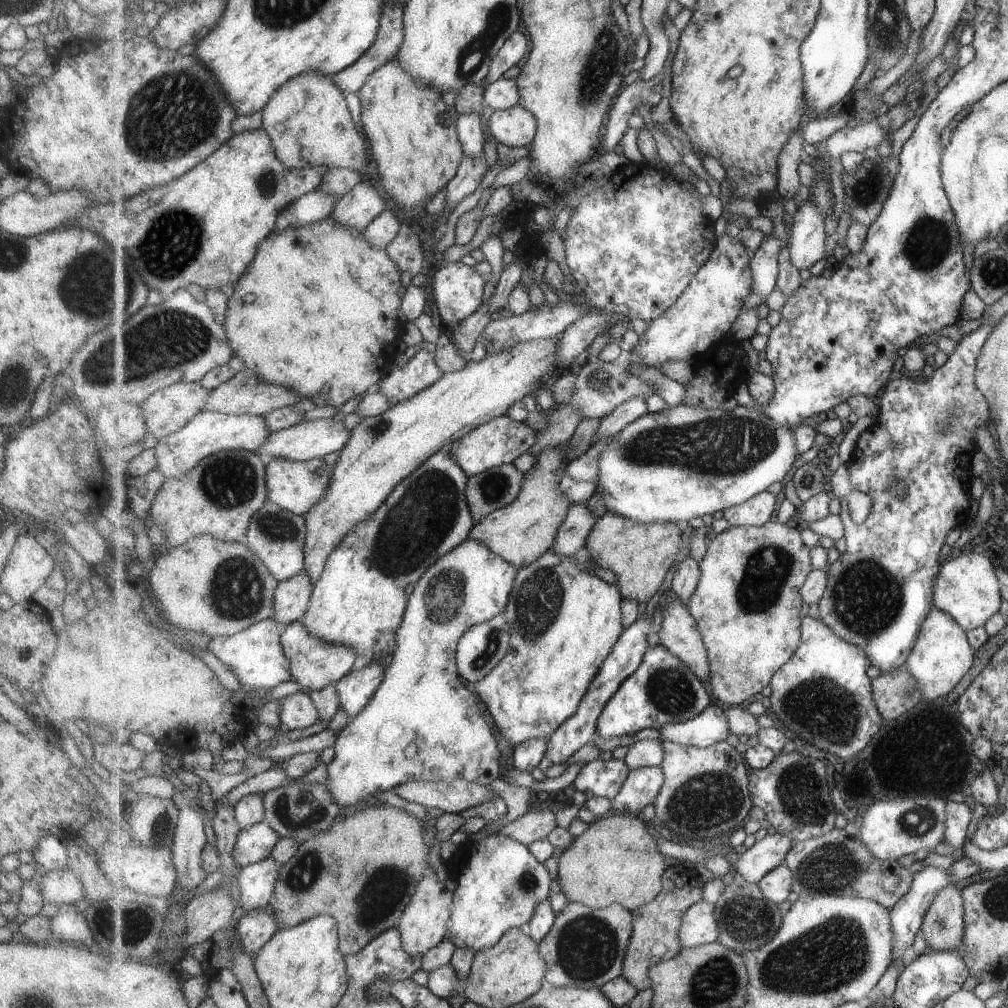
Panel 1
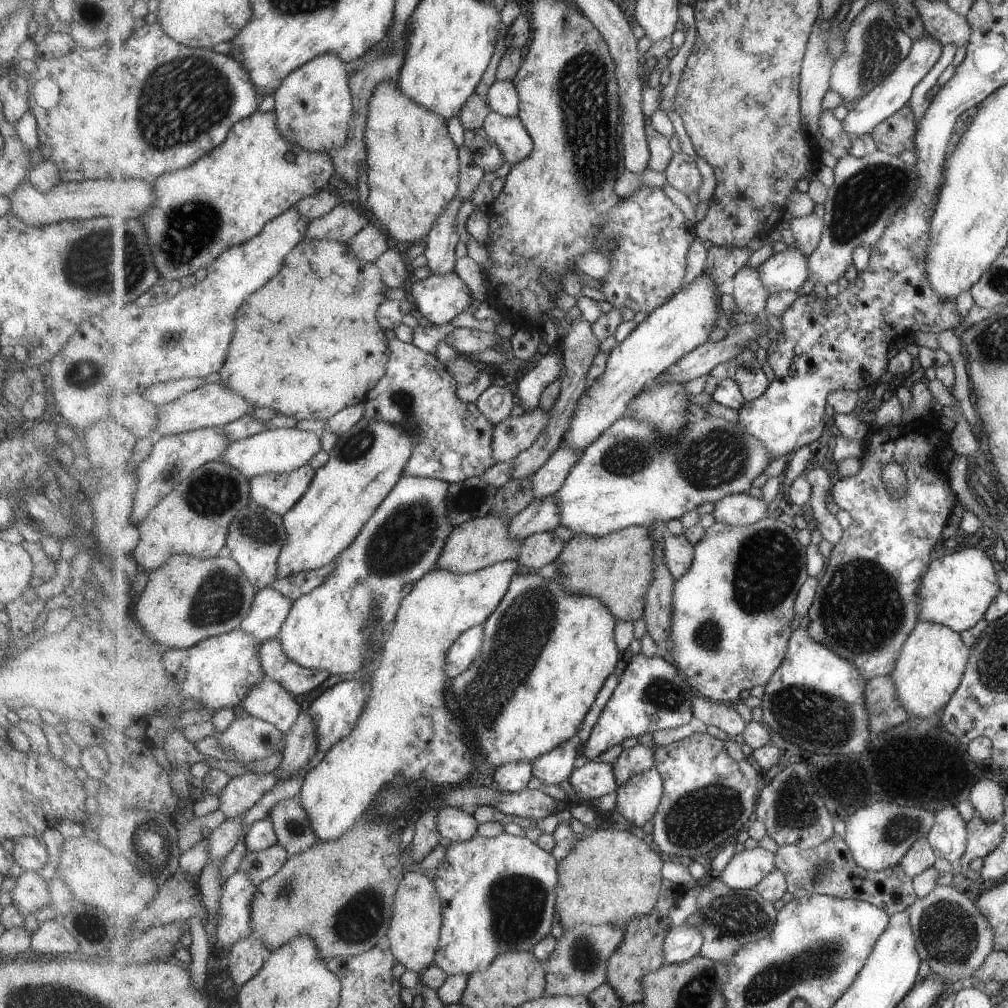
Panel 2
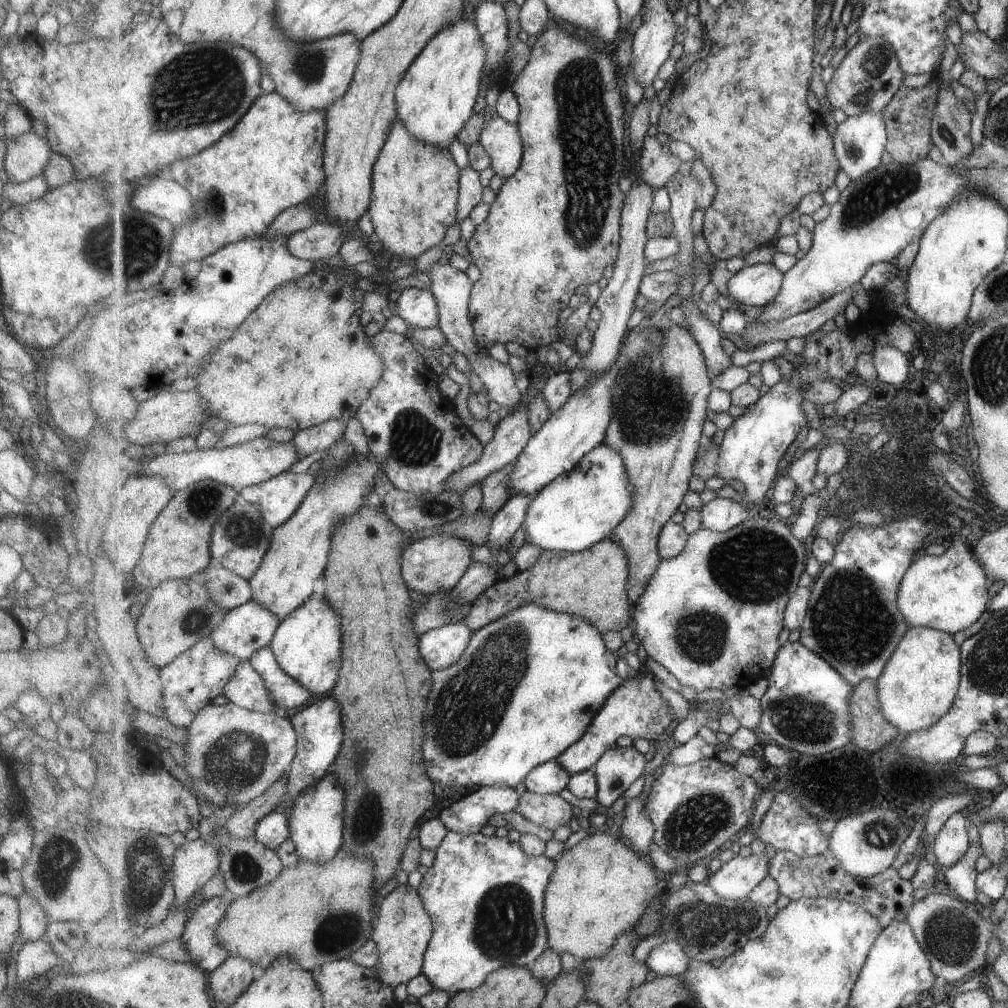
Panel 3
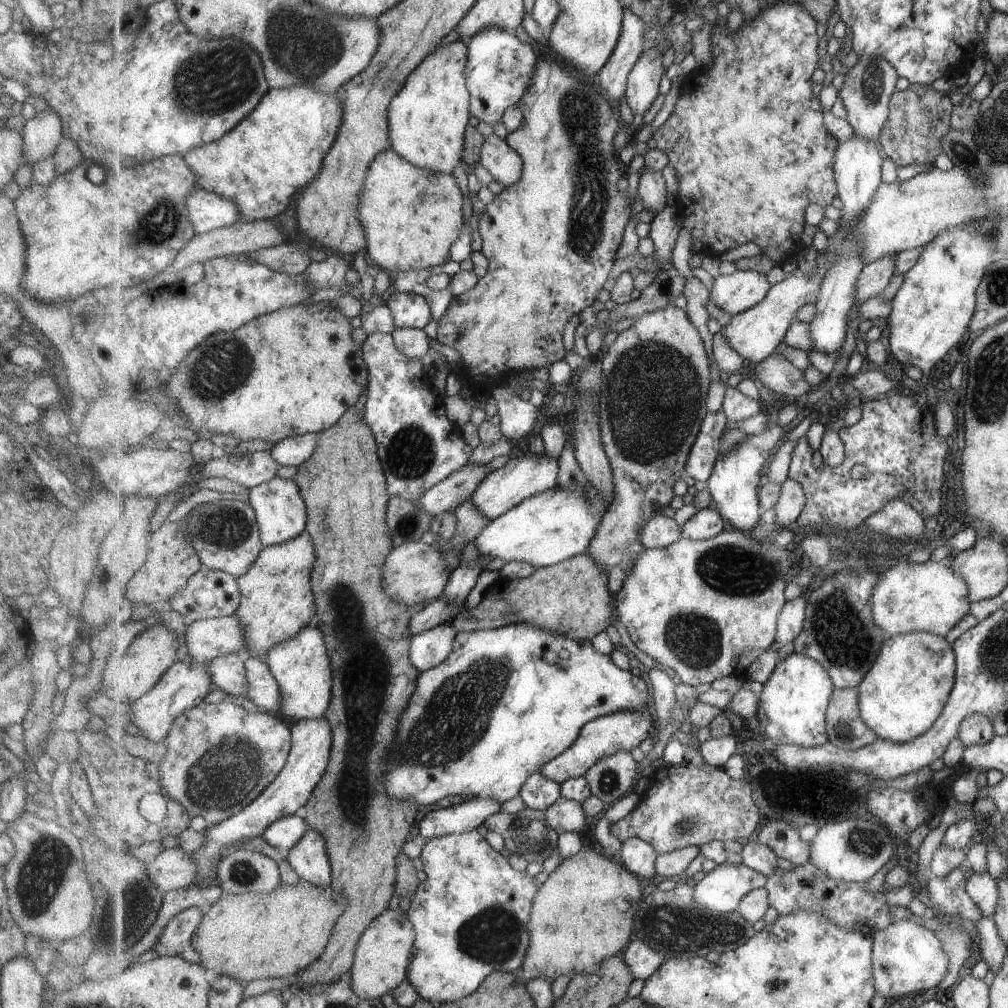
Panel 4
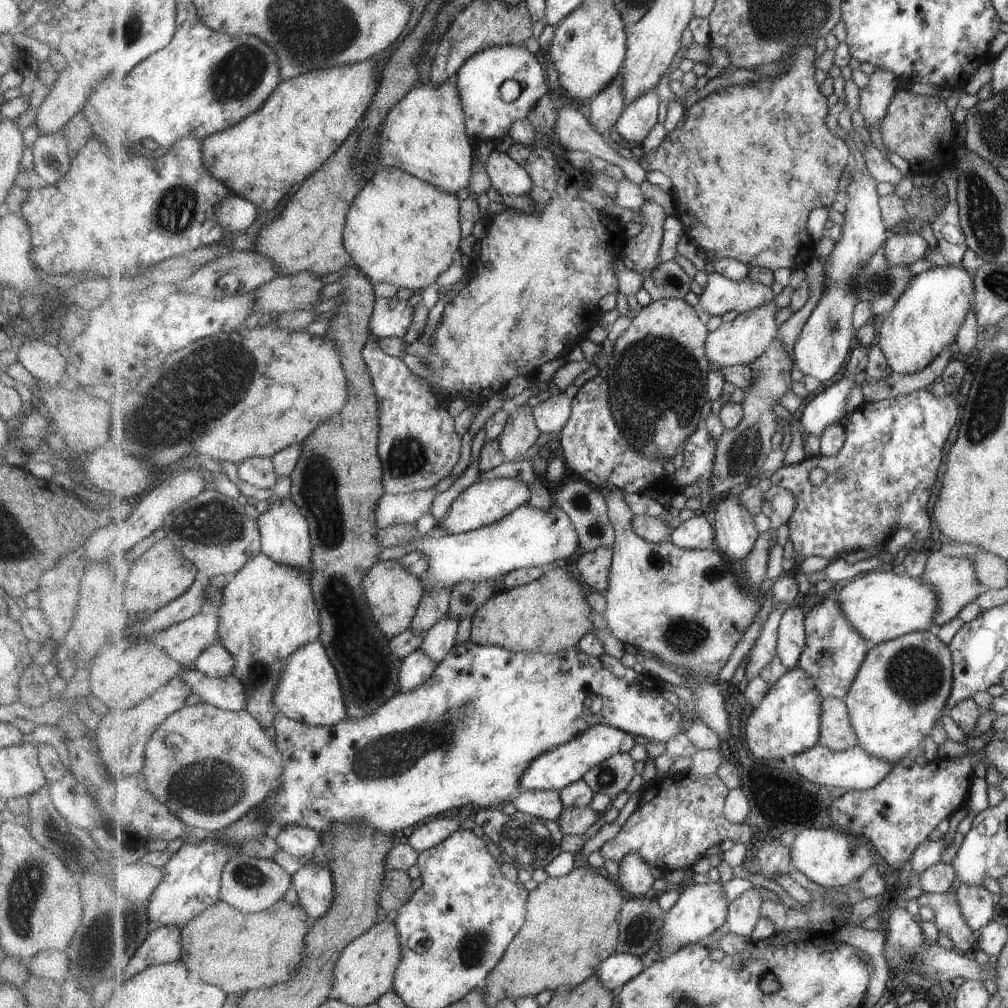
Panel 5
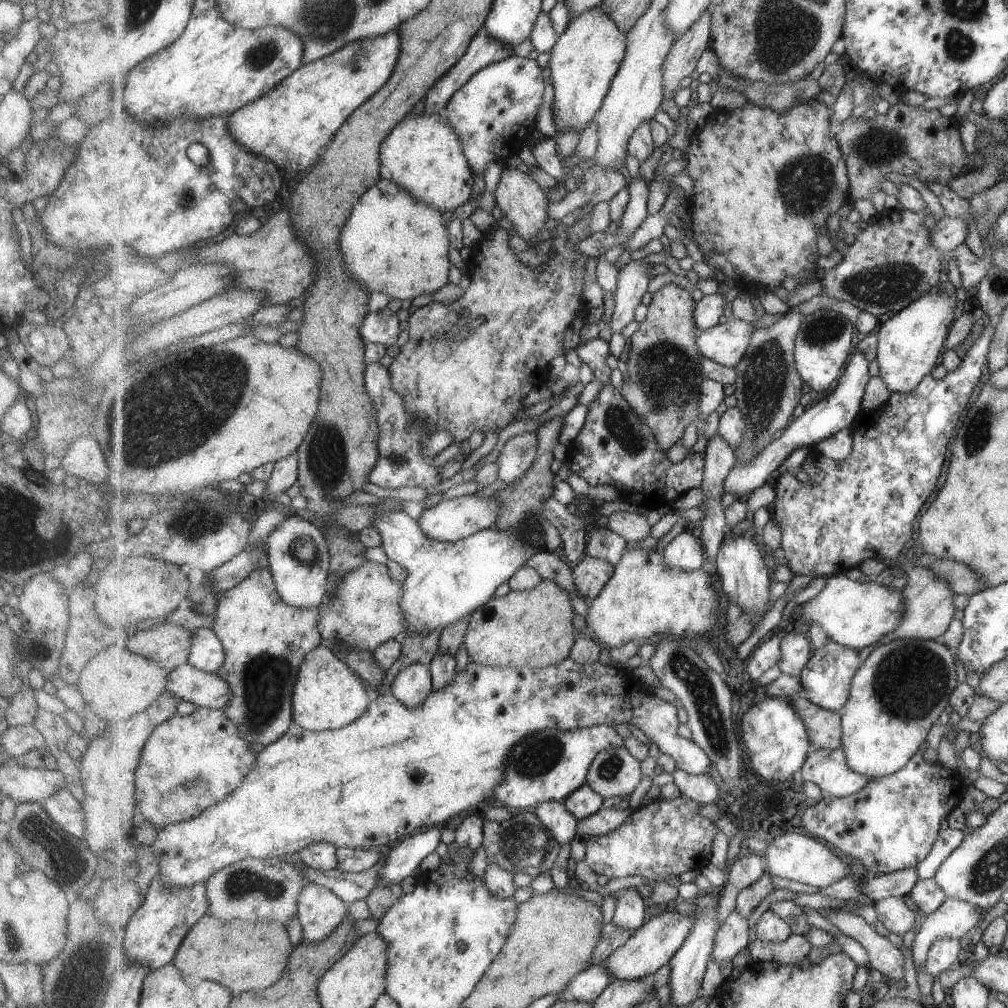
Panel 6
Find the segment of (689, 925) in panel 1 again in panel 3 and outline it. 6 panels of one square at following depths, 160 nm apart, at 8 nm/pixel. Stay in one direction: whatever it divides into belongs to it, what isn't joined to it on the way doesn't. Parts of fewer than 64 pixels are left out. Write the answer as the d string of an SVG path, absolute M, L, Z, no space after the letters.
M667 940L649 952L645 964L658 977L683 975L689 970L692 962L679 942Z

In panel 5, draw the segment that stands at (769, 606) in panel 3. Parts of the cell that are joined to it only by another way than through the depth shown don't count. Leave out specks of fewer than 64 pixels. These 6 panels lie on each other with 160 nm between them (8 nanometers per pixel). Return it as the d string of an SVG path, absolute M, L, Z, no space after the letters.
M615 485L606 486L603 490L608 504L608 515L616 532L610 570L609 588L605 594L606 606L603 612L608 630L627 649L639 652L647 650L663 664L684 671L699 679L717 679L717 674L729 662L731 654L755 622L760 618L761 603L751 596L744 583L744 576L738 573L739 566L724 558L717 548L686 549L677 546L670 540L662 543L650 543L634 529L634 512L627 504L626 494L618 491Z

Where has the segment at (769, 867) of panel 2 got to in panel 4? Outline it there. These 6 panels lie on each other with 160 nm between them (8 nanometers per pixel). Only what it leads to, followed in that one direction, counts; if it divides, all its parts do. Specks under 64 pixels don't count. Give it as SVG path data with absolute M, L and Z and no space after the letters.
M724 862L707 873L696 885L696 899L719 914L737 911L740 902L754 890L766 886L768 876L750 866Z

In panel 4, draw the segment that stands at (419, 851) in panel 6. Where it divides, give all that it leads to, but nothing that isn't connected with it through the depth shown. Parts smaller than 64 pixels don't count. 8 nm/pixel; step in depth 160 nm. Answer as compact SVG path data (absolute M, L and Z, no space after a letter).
M475 797L444 809L427 813L419 823L419 833L425 838L444 837L477 830L493 815L501 812L501 801Z

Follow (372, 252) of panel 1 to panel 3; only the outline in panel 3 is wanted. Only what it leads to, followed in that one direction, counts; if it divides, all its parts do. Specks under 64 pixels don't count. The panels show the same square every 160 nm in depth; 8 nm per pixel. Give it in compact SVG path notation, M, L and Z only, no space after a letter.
M322 261L315 264L309 276L271 292L251 318L243 322L239 334L221 342L194 377L197 380L195 390L203 406L227 425L228 422L235 426L253 424L267 430L286 428L294 433L334 419L346 422L356 416L381 382L385 370L373 339L365 332L365 325L359 318L363 314L366 292L357 288L357 277L347 264L333 266Z

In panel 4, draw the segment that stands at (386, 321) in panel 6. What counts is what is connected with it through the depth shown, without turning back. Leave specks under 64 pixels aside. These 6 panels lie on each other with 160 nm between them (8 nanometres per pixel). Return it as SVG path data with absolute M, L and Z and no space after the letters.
M395 292L388 298L398 328L422 329L431 322L431 308L427 298L415 293Z

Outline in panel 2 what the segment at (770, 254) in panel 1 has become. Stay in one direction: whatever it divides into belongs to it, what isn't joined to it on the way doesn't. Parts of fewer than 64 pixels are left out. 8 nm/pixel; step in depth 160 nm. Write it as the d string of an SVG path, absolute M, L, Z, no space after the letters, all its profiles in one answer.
M745 266L733 280L730 293L737 304L737 312L764 314L770 298L767 286L761 280L761 272L753 266Z

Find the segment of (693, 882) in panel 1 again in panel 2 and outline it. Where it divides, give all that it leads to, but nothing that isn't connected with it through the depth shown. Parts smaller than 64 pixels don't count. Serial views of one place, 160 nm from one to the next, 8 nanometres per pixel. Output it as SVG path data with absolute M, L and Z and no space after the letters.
M664 880L662 884L662 894L655 909L641 918L635 918L625 928L625 940L621 946L615 950L615 954L609 960L609 970L607 970L607 984L611 984L613 990L617 990L617 996L621 996L623 1006L639 1004L645 999L643 992L643 980L653 972L657 972L665 965L665 953L663 944L665 938L672 930L671 908L677 904L679 896L684 892L681 886Z

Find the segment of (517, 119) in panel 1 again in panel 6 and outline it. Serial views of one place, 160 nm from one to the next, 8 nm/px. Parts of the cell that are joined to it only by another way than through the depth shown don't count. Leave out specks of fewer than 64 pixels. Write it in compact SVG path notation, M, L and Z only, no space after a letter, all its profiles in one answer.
M505 166L501 173L500 181L495 188L497 205L508 220L515 226L517 232L527 241L529 246L539 243L531 242L533 236L540 230L545 229L549 196L547 190L541 188L527 172L514 167Z

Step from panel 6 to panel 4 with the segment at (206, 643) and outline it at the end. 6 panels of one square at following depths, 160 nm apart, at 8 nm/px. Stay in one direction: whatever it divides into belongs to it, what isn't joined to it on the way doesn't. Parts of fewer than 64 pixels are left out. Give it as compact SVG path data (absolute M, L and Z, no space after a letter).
M231 653L227 656L216 658L209 662L210 671L214 678L214 683L217 686L219 692L224 691L227 695L242 696L247 698L248 684L250 683L248 677L248 654L243 653Z

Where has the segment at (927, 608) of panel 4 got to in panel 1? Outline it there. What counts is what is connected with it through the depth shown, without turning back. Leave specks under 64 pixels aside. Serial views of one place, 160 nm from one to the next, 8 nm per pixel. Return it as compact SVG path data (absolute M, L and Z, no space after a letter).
M964 552L958 558L943 561L937 574L934 589L934 605L955 618L965 631L985 627L1001 610L1001 582L995 572L997 564L983 554Z

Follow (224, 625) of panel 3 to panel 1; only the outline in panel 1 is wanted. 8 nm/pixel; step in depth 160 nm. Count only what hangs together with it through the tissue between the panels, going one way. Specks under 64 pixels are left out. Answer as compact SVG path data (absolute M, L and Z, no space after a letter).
M307 573L281 581L275 590L275 612L269 620L277 620L281 626L301 621L311 602L313 582Z

